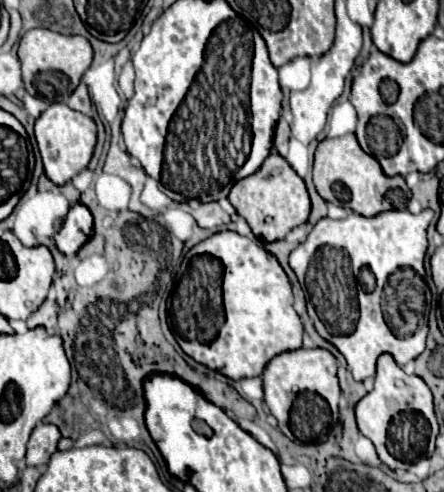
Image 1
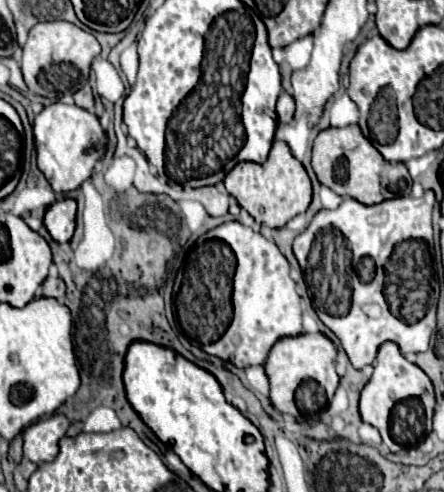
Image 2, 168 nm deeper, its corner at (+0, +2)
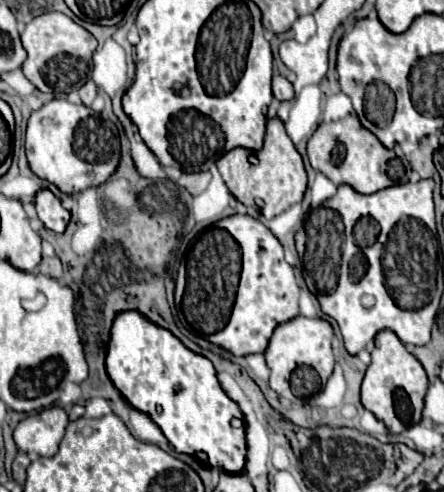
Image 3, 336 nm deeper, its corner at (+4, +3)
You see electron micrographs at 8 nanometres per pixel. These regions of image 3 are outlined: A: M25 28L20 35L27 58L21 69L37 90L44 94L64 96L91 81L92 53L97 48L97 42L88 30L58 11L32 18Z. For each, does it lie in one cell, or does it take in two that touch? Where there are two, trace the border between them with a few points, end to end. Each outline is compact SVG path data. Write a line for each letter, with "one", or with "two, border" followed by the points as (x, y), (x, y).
A: one

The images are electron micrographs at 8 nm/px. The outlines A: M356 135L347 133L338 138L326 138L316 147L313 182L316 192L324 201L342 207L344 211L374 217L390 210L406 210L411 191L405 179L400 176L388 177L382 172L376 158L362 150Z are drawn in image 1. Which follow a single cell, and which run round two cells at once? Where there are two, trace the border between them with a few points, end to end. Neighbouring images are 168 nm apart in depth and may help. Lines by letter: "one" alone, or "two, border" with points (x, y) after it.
A: one

